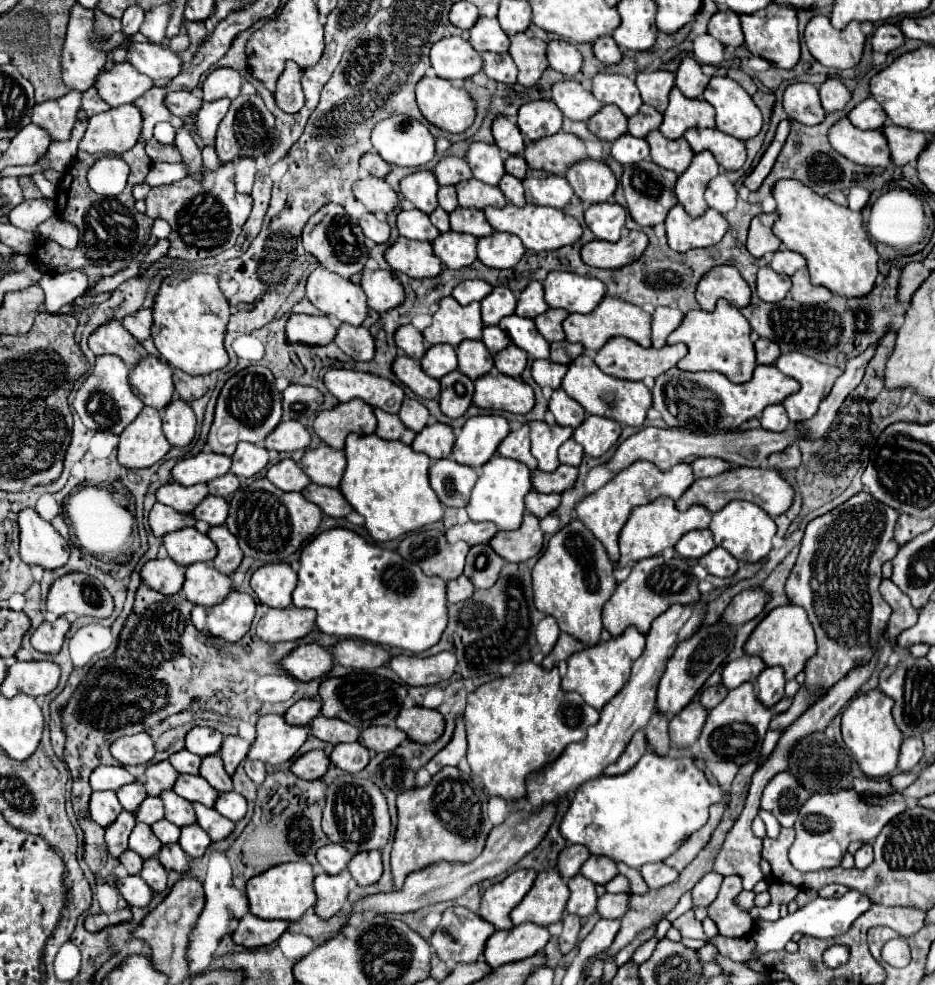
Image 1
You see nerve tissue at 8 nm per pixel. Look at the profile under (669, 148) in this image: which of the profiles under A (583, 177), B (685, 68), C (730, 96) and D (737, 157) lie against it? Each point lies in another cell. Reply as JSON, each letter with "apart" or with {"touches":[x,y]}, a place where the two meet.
{"A":"apart","B":"apart","C":"apart","D":{"touches":[689,144]}}

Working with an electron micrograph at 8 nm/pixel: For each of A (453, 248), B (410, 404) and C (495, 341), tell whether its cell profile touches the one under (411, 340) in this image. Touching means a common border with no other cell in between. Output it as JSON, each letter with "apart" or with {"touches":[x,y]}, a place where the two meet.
{"A":"apart","B":"apart","C":"apart"}

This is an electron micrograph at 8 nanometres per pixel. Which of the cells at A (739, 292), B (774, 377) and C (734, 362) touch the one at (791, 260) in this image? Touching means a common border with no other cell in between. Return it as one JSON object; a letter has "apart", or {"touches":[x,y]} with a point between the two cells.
{"A":"apart","B":"apart","C":"apart"}

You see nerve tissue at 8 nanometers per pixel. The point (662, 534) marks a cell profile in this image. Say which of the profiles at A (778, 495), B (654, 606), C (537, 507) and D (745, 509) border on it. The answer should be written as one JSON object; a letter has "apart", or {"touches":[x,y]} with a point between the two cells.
{"A":{"touches":[692,505]},"B":{"touches":[649,557]},"C":"apart","D":{"touches":[710,520]}}

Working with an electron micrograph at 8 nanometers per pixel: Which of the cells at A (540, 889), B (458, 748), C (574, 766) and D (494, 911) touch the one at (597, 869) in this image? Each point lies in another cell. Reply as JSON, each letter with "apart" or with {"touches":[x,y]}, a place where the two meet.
{"A":"apart","B":"apart","C":"apart","D":"apart"}

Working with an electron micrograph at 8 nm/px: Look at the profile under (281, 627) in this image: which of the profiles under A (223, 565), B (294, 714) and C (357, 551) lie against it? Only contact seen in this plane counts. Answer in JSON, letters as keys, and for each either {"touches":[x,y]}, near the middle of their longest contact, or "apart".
{"A":"apart","B":"apart","C":{"touches":[308,608]}}

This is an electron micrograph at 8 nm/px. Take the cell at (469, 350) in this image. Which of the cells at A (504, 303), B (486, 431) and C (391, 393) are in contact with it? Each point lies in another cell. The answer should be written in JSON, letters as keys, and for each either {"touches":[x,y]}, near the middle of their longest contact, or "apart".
{"A":"apart","B":"apart","C":"apart"}

